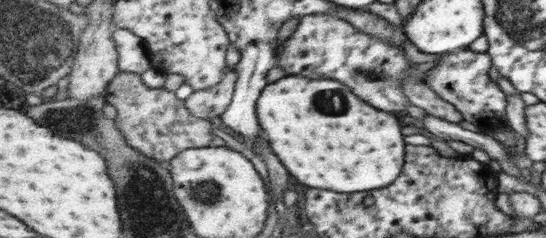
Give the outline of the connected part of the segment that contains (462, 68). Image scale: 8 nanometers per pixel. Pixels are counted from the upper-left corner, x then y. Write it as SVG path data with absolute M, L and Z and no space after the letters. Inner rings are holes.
M470 48L438 56L427 73L425 85L444 102L451 104L463 120L480 127L496 127L505 123L506 99L496 82L488 75L491 58L486 52L472 52Z

